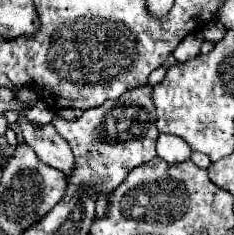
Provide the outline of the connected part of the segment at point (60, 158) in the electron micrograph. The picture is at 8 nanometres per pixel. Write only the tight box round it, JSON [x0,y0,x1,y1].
[17,115,73,175]

